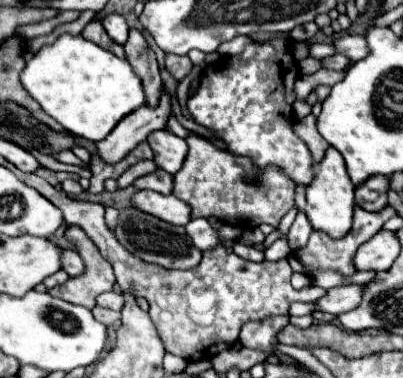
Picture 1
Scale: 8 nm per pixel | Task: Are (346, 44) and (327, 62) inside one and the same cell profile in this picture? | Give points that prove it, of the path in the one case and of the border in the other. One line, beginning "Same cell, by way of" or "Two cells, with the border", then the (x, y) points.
Two cells, with the border (334, 53), (344, 55), (345, 58), (348, 58), (350, 60), (350, 64)

